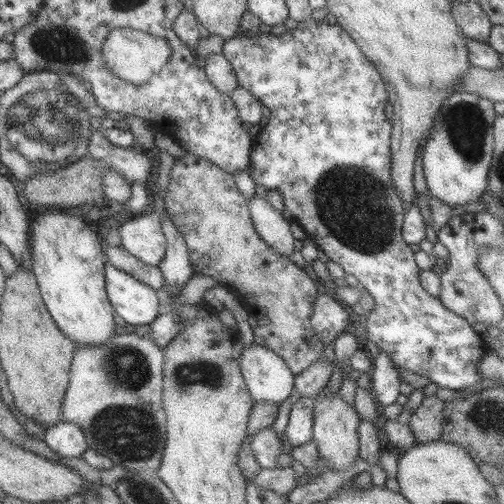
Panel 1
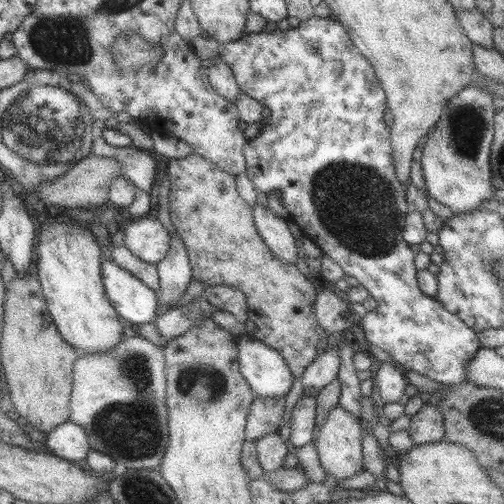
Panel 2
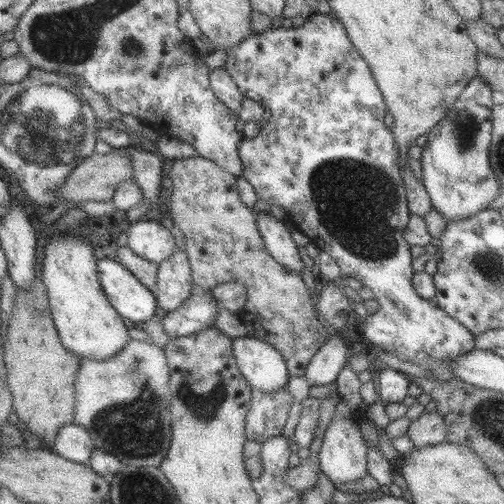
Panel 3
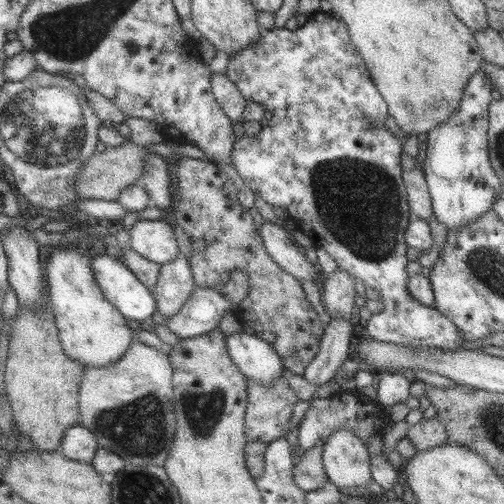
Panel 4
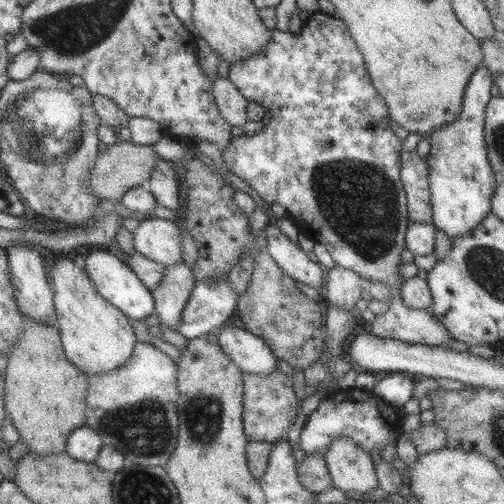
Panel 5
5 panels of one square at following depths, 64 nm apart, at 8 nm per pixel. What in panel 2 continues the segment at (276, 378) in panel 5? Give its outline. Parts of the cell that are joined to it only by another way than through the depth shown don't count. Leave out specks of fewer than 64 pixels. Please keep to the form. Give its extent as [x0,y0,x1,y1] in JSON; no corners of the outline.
[245,398,283,442]

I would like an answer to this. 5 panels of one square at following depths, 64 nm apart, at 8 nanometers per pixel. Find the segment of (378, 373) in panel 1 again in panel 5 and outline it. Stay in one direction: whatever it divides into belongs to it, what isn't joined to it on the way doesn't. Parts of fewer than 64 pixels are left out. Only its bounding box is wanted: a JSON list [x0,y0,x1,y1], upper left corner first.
[371,372,415,408]

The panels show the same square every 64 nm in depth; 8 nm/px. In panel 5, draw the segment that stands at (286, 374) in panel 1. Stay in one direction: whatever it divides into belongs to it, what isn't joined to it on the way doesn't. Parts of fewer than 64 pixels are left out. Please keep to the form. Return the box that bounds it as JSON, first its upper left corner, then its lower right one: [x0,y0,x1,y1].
[217,326,277,376]

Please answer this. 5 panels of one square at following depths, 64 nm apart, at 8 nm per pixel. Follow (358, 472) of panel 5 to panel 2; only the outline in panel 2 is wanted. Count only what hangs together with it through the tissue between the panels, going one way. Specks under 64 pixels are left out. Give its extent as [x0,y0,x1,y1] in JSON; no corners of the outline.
[315,404,363,480]

